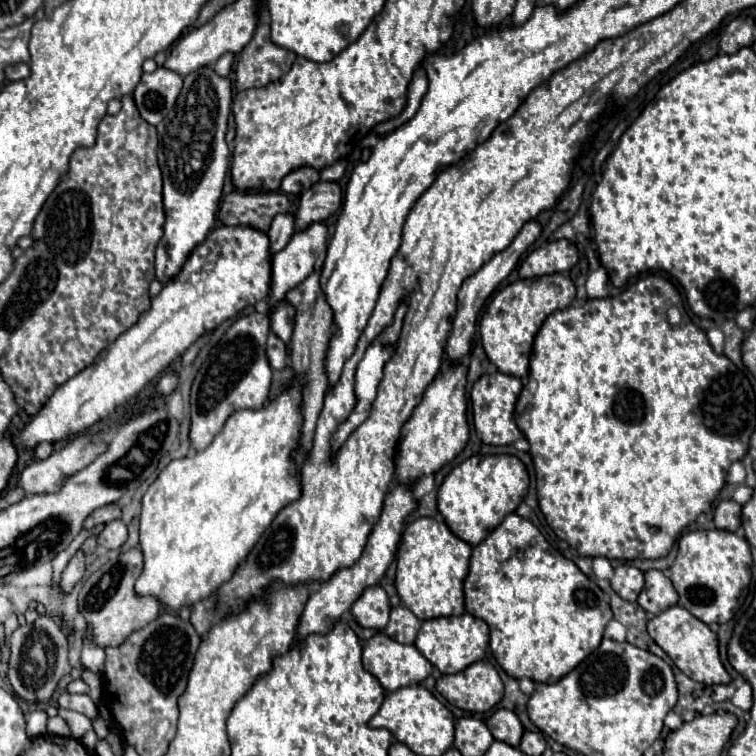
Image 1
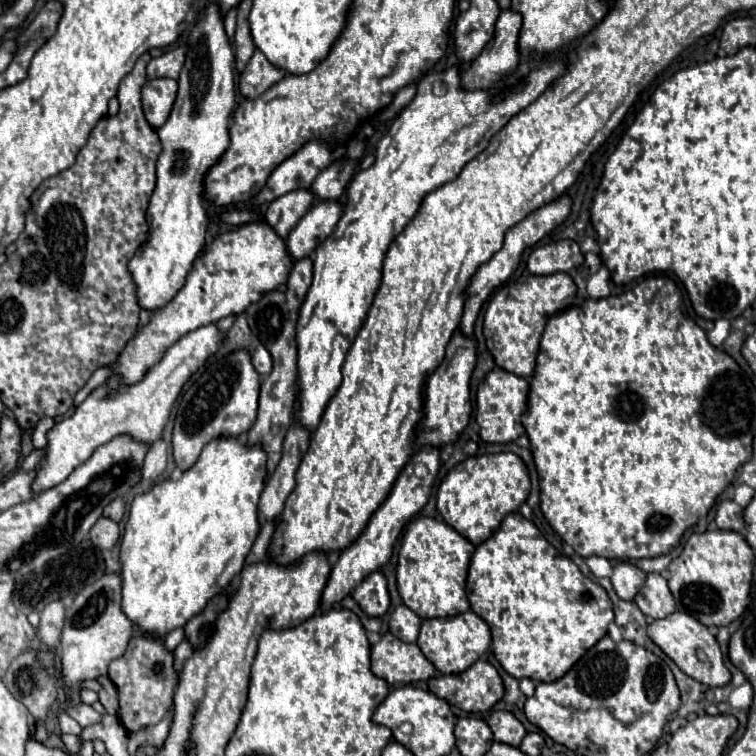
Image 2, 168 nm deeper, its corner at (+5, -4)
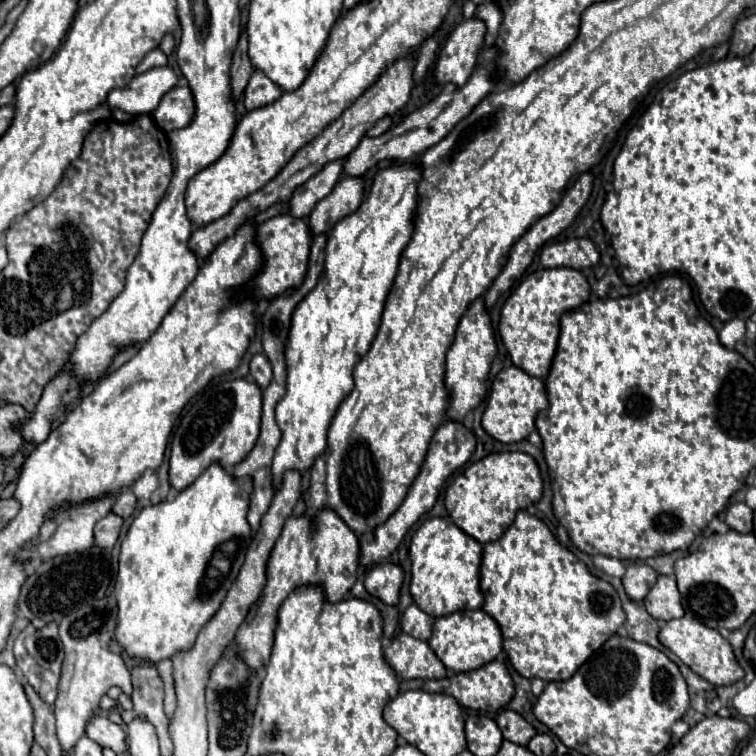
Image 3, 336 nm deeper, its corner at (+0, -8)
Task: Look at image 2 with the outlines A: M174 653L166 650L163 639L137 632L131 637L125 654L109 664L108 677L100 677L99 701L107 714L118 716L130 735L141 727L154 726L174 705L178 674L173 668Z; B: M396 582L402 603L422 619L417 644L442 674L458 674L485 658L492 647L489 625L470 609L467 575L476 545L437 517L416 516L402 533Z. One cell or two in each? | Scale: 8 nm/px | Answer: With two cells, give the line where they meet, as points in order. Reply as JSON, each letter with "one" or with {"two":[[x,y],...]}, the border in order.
{"A":{"two":[[108,676],[116,687],[119,705],[118,715]]},"B":{"two":[[470,609],[457,613],[454,616],[431,617],[422,620]]}}

